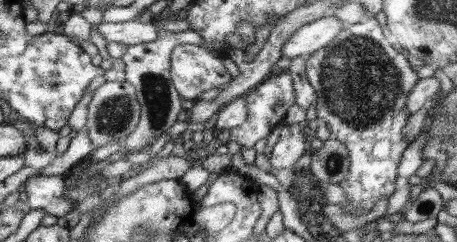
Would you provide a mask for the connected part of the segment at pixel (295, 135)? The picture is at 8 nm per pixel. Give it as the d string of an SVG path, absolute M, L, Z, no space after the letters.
M281 123L280 136L270 153L270 163L276 170L287 168L294 170L295 164L303 157L308 142L300 130L299 124Z

